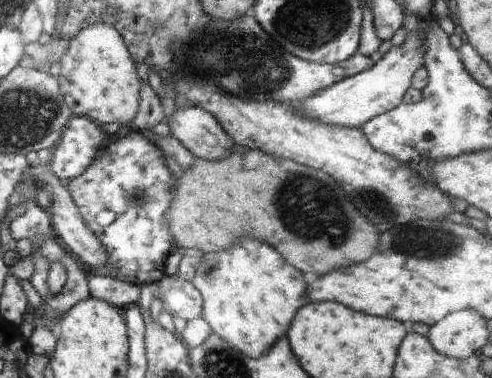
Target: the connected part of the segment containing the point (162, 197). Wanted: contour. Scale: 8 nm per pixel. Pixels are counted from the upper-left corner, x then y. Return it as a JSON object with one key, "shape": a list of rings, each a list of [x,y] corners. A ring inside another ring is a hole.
{"shape":[[[133,129],[122,138],[108,141],[80,176],[65,183],[80,216],[96,234],[112,263],[98,270],[84,266],[88,275],[112,276],[136,286],[160,282],[167,275],[166,260],[170,249],[177,246],[170,232],[168,210],[179,179],[168,167],[158,145],[151,143],[142,131]],[[102,210],[116,214],[109,226],[102,227],[96,222],[96,214]]]}

